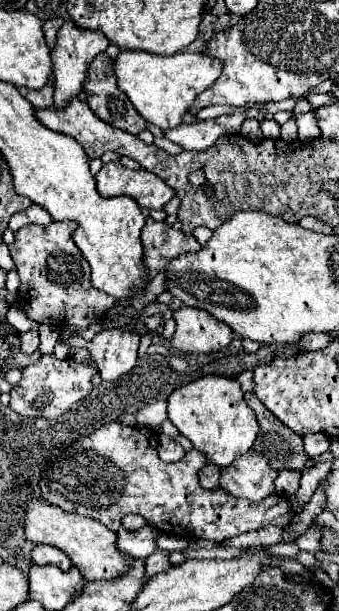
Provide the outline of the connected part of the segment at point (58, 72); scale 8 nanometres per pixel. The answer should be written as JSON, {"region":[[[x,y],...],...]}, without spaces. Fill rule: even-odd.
{"region":[[[66,19],[64,25],[58,31],[58,41],[56,47],[52,49],[52,75],[54,75],[54,107],[64,107],[68,99],[76,97],[82,89],[88,65],[92,63],[92,59],[106,51],[106,47],[110,45],[110,41],[104,37],[104,33],[98,31],[86,31],[74,25],[74,21]]]}

